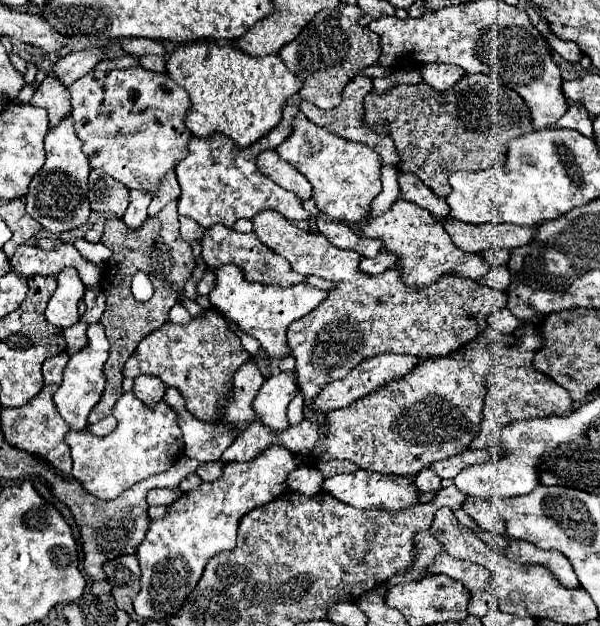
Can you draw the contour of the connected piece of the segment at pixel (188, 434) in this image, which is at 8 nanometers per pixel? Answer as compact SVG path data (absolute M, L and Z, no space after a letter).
M167 389L165 401L169 401L171 409L177 411L179 427L181 427L183 441L185 441L185 455L189 455L201 463L219 461L225 447L229 447L235 441L237 431L233 431L231 425L227 427L225 421L213 423L213 425L201 423L199 419L195 419L191 413L185 411L181 399L183 397L175 389Z

